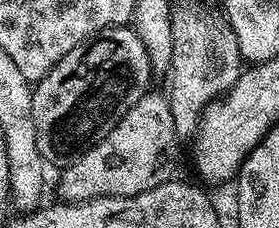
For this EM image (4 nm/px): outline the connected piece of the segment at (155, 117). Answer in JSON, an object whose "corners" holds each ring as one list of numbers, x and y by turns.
{"corners":[[159,93,145,94,109,129,106,130,108,133,104,141,96,140,90,147,84,148,70,162,72,165,60,175,59,197,64,202,89,201,98,197,137,196,172,180,171,168,175,165,177,134,171,103,164,94,163,97]]}

